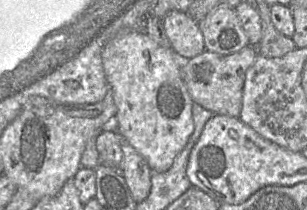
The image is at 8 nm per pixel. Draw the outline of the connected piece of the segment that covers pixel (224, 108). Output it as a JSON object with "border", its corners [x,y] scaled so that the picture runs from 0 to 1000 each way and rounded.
{"border":[[[805,219],[749,262],[664,243],[632,276],[593,290],[593,371],[629,490],[658,505],[697,548],[779,562],[801,343],[824,310],[837,262],[831,224]]]}

